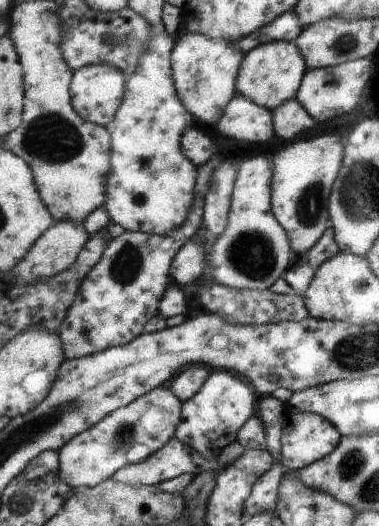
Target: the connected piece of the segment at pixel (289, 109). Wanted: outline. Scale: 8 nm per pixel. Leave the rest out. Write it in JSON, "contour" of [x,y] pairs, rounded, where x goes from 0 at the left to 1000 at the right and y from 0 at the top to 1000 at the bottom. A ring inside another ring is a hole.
{"contour":[[[789,188],[760,190],[720,215],[731,255],[757,266],[821,257],[842,232]]]}

